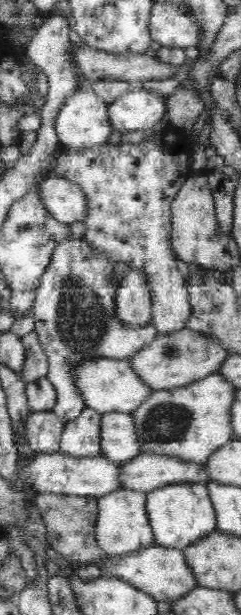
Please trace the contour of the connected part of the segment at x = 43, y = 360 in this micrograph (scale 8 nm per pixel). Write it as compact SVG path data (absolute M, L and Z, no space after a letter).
M35 330L20 338L25 348L25 361L23 361L23 371L17 374L26 385L47 375L47 354L44 353Z

